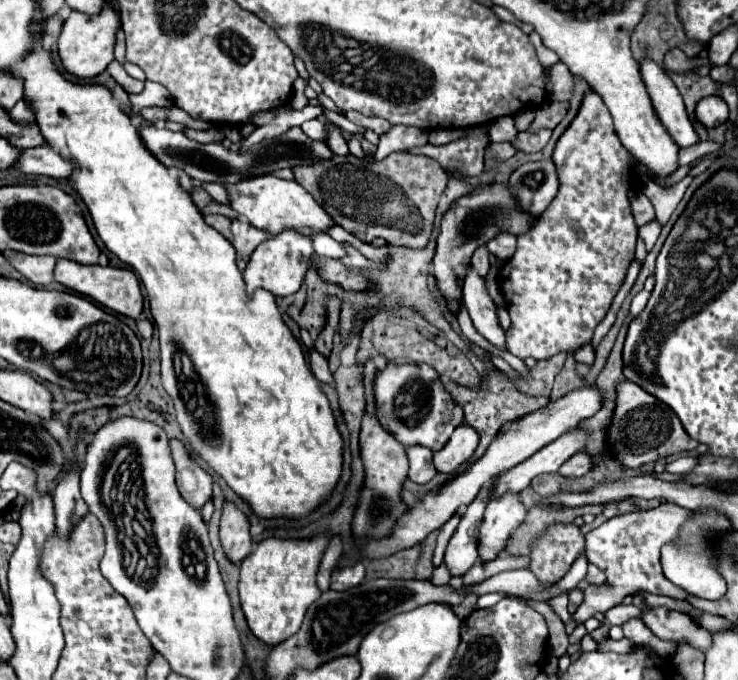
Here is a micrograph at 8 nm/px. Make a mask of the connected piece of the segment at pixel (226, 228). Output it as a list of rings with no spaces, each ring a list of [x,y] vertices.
[[[207,215],[205,221],[233,243],[233,247],[237,249],[237,267],[241,271],[247,267],[247,261],[249,261],[251,253],[255,251],[255,247],[261,241],[271,237],[269,231],[257,229],[251,223],[241,221],[241,219],[229,219],[223,215]]]

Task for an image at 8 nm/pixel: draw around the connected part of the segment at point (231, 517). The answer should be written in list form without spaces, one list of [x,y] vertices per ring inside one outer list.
[[[231,501],[223,503],[223,515],[221,515],[221,545],[235,563],[241,563],[243,557],[247,557],[253,549],[251,541],[251,525],[247,515]]]

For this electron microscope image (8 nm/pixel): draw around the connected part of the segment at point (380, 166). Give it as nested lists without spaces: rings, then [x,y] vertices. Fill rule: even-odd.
[[[395,151],[383,161],[365,161],[355,157],[353,153],[345,157],[333,155],[331,159],[319,159],[309,165],[295,165],[291,167],[291,171],[295,175],[295,181],[303,185],[327,213],[331,213],[331,219],[337,221],[337,225],[341,225],[345,231],[355,235],[359,241],[371,243],[375,237],[383,237],[391,245],[405,245],[415,249],[425,247],[431,237],[435,207],[449,179],[449,175],[441,169],[435,159],[405,151]]]

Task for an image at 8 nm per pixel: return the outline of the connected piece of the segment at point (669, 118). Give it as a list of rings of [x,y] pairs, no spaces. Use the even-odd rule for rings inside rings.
[[[643,57],[639,61],[643,83],[647,85],[649,97],[653,101],[653,109],[659,121],[665,125],[669,135],[675,139],[677,145],[689,147],[699,141],[683,103],[683,97],[671,77],[657,65],[651,57]]]

